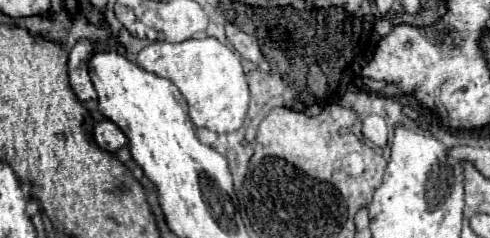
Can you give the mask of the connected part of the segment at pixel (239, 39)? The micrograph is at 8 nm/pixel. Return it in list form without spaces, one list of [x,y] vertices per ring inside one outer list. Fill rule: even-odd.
[[[226,25],[226,37],[228,37],[228,41],[234,45],[234,49],[244,57],[244,59],[250,59],[250,61],[254,61],[254,63],[258,63],[260,59],[262,59],[262,53],[260,53],[260,49],[258,49],[258,45],[256,45],[256,41],[250,37],[250,35],[246,35],[244,31],[240,31],[240,29],[236,29],[234,25]]]

